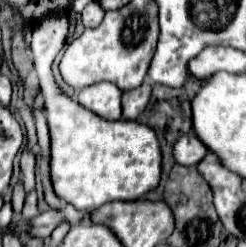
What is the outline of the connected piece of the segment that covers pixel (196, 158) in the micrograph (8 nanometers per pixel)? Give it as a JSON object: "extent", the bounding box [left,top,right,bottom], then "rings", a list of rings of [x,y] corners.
{"extent":[174,134,210,166],"rings":[[[196,134],[182,136],[174,146],[174,158],[178,164],[184,164],[184,166],[198,164],[208,152],[210,150],[206,150],[206,146],[198,140]]]}

